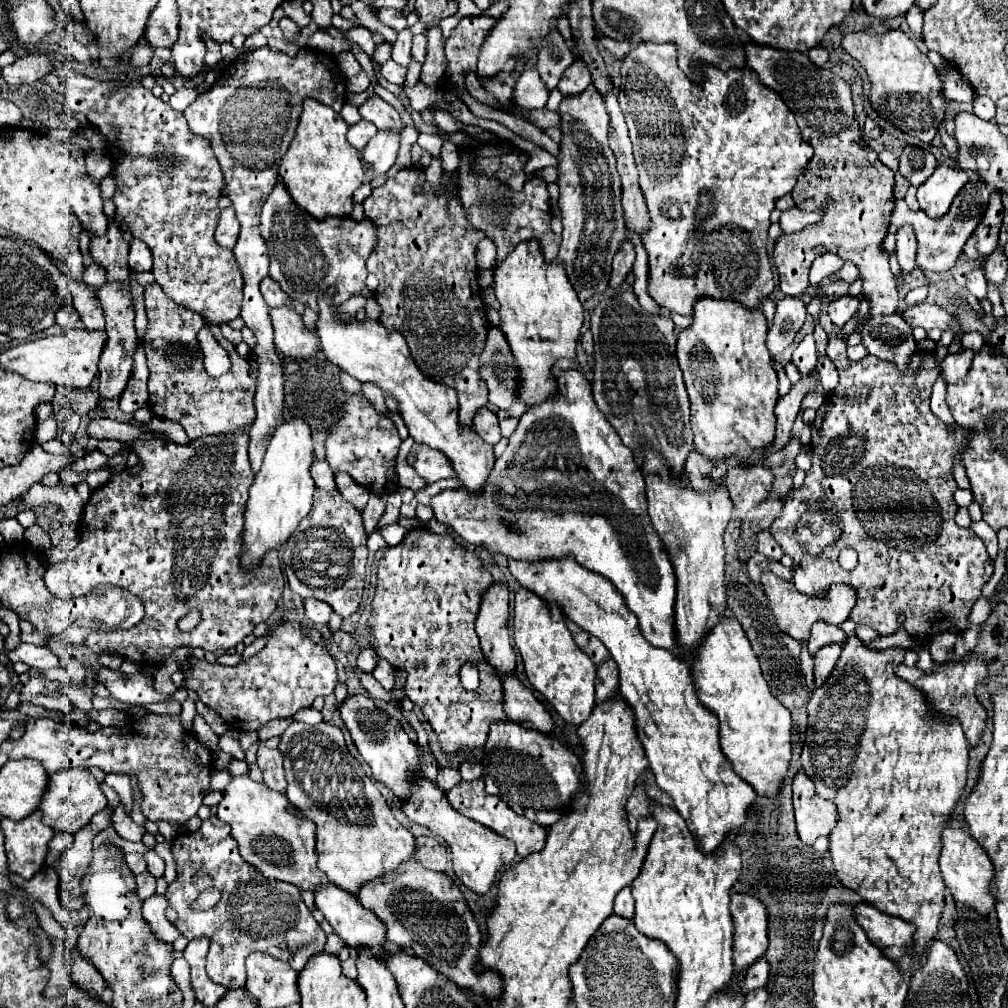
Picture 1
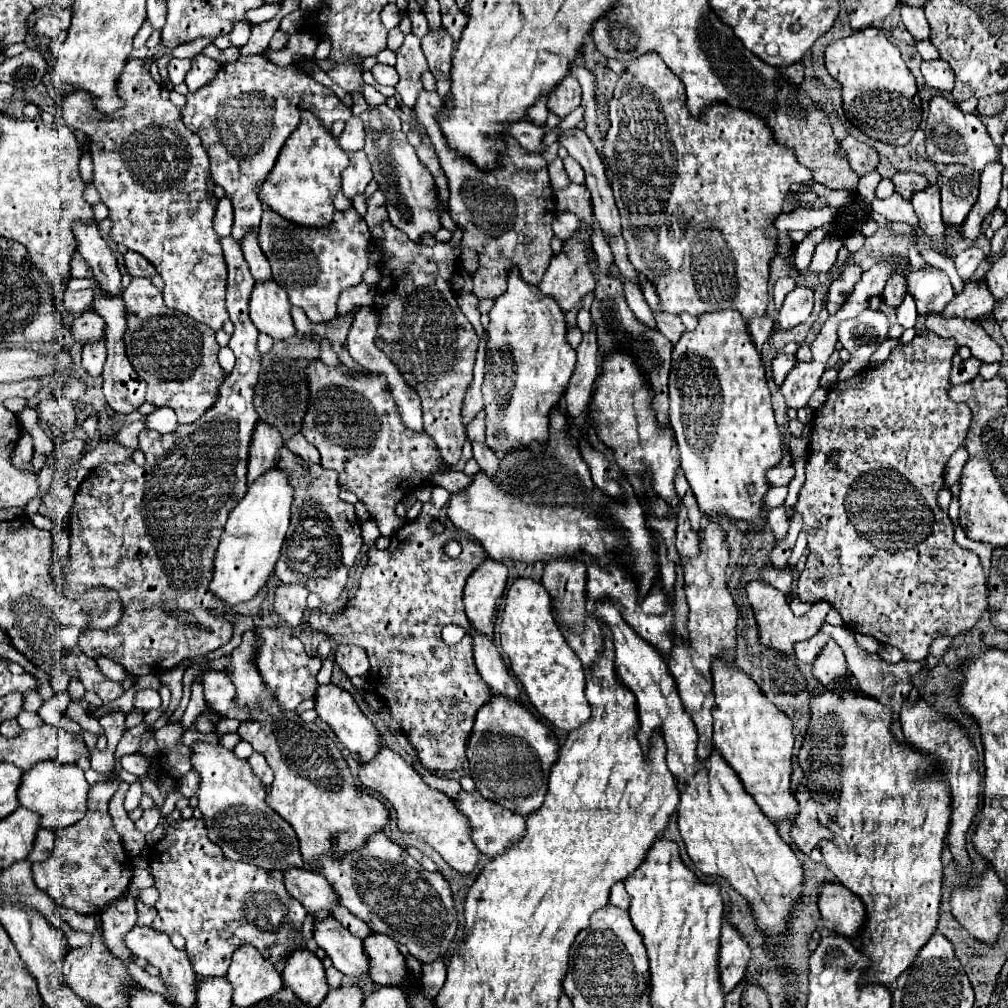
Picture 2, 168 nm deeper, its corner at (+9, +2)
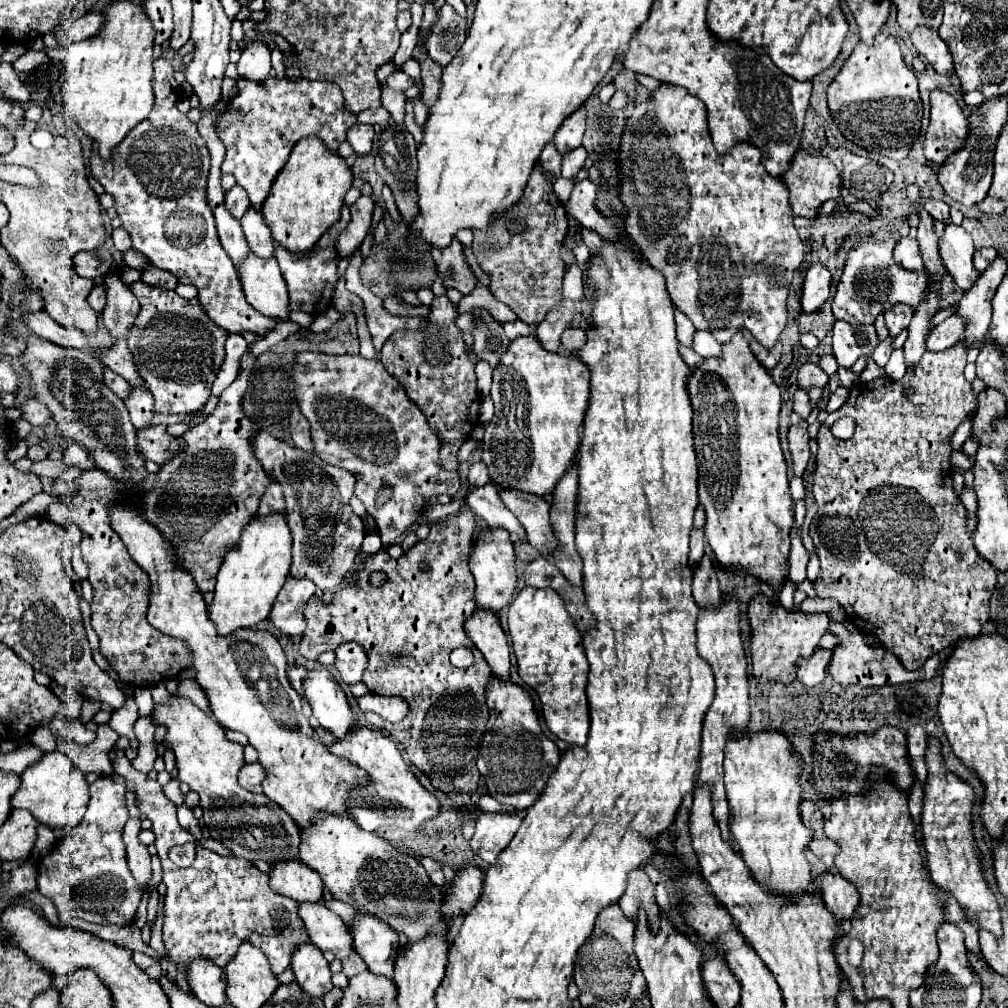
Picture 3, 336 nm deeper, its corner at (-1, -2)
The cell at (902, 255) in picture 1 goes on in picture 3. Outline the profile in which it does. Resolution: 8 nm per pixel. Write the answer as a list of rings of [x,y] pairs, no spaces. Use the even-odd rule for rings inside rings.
[[[896,305],[896,307],[892,307],[890,311],[884,313],[884,319],[886,319],[888,335],[890,337],[898,337],[910,325],[912,309],[908,305]]]

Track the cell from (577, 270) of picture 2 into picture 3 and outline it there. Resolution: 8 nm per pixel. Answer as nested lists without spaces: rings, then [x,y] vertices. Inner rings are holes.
[[[562,301],[562,305],[550,311],[546,319],[536,327],[536,337],[542,343],[542,347],[546,347],[546,351],[556,351],[564,355],[560,347],[560,335],[566,329],[566,325],[572,321],[574,313],[576,313],[576,305],[572,301]]]

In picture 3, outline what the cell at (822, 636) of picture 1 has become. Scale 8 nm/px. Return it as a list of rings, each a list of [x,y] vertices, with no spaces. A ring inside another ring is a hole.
[[[816,649],[810,659],[798,661],[796,669],[796,681],[800,681],[804,687],[816,687],[826,677],[826,667],[832,659],[830,649]]]

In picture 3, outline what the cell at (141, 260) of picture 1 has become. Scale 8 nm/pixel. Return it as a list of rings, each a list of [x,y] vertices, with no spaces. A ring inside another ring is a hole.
[[[148,265],[144,269],[142,281],[152,285],[152,287],[166,287],[166,289],[176,289],[178,287],[178,279],[174,279],[174,275],[170,275],[170,271],[162,271],[162,269],[156,269],[152,265]]]

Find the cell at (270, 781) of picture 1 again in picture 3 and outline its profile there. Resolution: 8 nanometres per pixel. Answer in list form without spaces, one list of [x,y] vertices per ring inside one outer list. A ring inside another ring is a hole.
[[[258,763],[244,765],[238,773],[238,783],[252,793],[262,793],[262,781],[264,781],[264,769]]]

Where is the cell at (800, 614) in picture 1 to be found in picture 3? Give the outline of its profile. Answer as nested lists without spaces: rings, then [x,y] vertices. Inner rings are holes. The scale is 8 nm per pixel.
[[[758,595],[748,607],[750,619],[750,655],[754,667],[754,679],[760,683],[778,681],[790,685],[794,681],[796,661],[808,659],[814,649],[818,647],[820,637],[826,633],[830,625],[830,617],[824,613],[792,613],[786,611],[782,605],[770,603],[764,595]]]

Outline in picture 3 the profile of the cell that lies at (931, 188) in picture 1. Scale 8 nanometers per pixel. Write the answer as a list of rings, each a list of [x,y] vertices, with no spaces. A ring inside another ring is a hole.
[[[946,225],[944,237],[940,241],[940,255],[948,273],[964,291],[968,291],[978,281],[980,271],[976,271],[972,263],[974,243],[970,233],[966,233],[962,227]]]

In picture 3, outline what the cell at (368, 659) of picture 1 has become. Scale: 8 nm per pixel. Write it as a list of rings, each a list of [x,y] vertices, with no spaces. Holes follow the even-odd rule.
[[[344,643],[334,653],[336,653],[334,667],[338,669],[342,681],[346,685],[358,683],[362,679],[362,673],[366,669],[366,665],[368,665],[366,651],[358,643]]]

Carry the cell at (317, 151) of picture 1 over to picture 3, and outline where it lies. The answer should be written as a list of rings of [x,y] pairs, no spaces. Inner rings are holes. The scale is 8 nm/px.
[[[318,137],[300,139],[286,161],[286,167],[274,179],[266,203],[262,203],[262,215],[272,231],[274,243],[286,247],[292,253],[310,251],[314,243],[340,219],[344,195],[352,187],[354,175],[346,161],[330,149]]]

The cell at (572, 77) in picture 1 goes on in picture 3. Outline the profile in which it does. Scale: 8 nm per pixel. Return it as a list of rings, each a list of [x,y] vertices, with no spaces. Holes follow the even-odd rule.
[[[578,109],[556,131],[556,135],[554,135],[556,151],[560,155],[564,155],[564,153],[580,147],[582,145],[582,137],[584,137],[584,131],[586,131],[586,111],[584,109]]]

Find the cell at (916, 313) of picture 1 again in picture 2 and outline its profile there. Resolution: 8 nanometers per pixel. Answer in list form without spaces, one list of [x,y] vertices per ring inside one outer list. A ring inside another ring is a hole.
[[[928,315],[928,331],[954,339],[958,345],[968,345],[972,355],[984,363],[1000,363],[1002,349],[974,319],[944,319],[944,315]]]

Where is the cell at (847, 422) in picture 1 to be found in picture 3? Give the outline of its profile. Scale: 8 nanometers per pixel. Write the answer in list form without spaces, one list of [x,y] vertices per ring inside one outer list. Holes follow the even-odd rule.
[[[958,343],[958,345],[954,345],[946,351],[940,351],[940,353],[926,351],[918,369],[914,373],[906,373],[906,377],[902,381],[894,381],[890,377],[880,377],[880,379],[874,379],[870,383],[858,383],[850,389],[848,401],[838,411],[834,411],[826,417],[826,421],[820,425],[818,437],[816,437],[818,457],[816,457],[816,471],[814,471],[814,497],[816,497],[816,503],[818,503],[818,515],[810,525],[810,537],[814,541],[814,547],[816,547],[816,553],[818,553],[818,559],[820,559],[820,575],[814,581],[814,589],[818,591],[818,597],[822,597],[822,599],[824,597],[836,599],[846,609],[850,621],[856,623],[856,627],[862,633],[876,637],[880,641],[880,645],[886,647],[888,651],[892,651],[908,671],[914,671],[914,669],[922,667],[928,657],[932,657],[936,653],[940,653],[942,649],[954,645],[954,641],[958,641],[962,637],[970,637],[970,639],[976,637],[982,631],[982,625],[990,617],[990,597],[992,597],[992,591],[996,587],[996,571],[988,561],[984,561],[974,551],[972,533],[966,529],[968,513],[954,493],[952,475],[946,475],[948,469],[950,469],[950,455],[952,455],[950,435],[956,431],[956,427],[976,407],[976,395],[972,393],[970,383],[964,379],[964,367],[966,367],[966,347],[962,343]],[[906,387],[912,387],[916,391],[914,391],[914,397],[906,399],[906,409],[902,409],[904,407],[902,389],[906,389]],[[844,415],[854,417],[856,423],[858,423],[854,437],[848,439],[848,441],[840,441],[830,433],[832,423],[836,419],[844,417]]]

